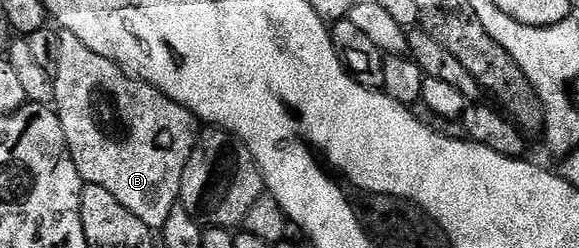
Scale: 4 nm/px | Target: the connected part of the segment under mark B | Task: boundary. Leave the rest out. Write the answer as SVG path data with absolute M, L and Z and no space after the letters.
M60 30L60 39L62 40L62 49L60 49L58 55L58 68L54 71L52 80L54 96L56 97L54 109L60 118L62 132L66 132L66 144L70 148L70 156L78 168L80 177L89 186L106 188L106 192L110 192L110 196L114 196L114 200L118 200L118 204L123 204L125 208L130 208L130 212L134 212L134 216L138 216L138 220L142 220L142 224L146 224L153 232L159 231L166 224L166 216L170 216L170 208L174 208L180 202L182 172L194 152L198 137L198 129L196 130L198 119L196 115L189 112L186 108L182 108L182 104L167 98L158 88L154 88L148 82L141 82L139 78L129 74L128 71L123 70L118 64L106 60L106 56L98 56L98 52L86 48L86 44L82 44L82 40L78 40L78 36L74 36L74 32Z

